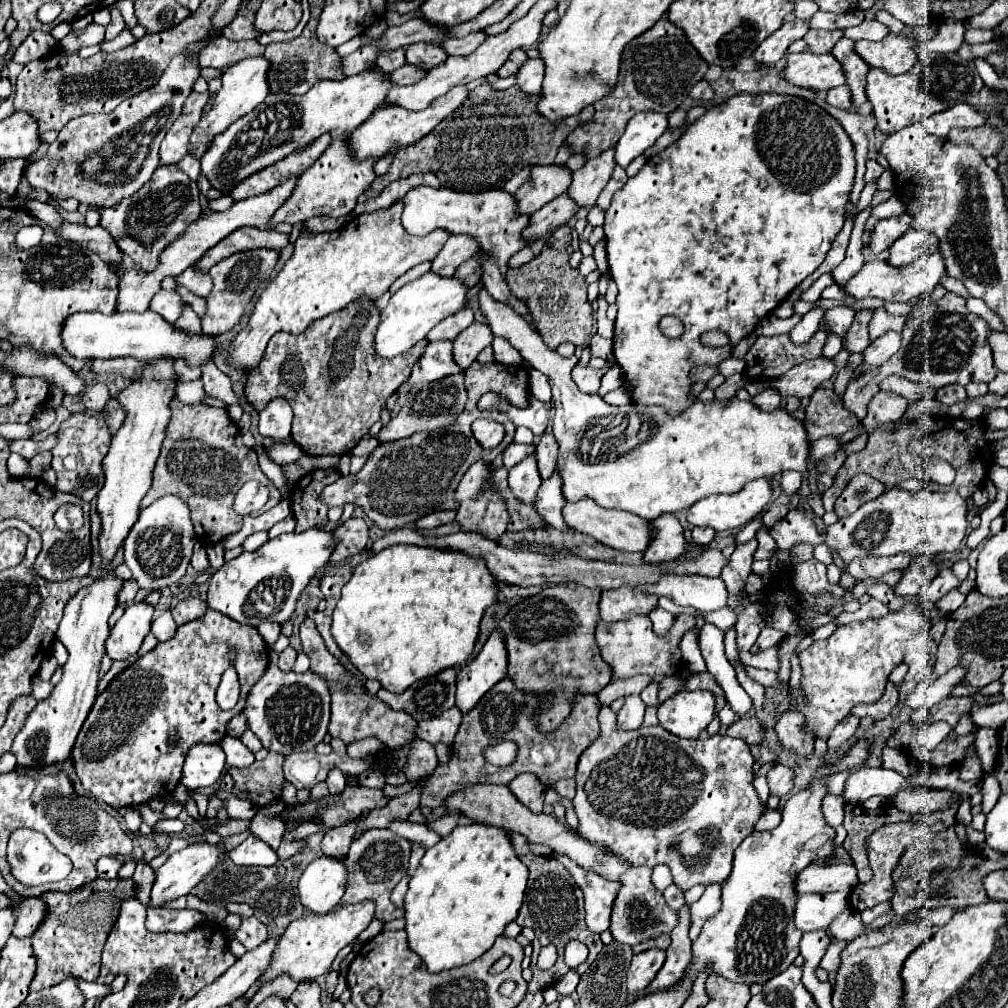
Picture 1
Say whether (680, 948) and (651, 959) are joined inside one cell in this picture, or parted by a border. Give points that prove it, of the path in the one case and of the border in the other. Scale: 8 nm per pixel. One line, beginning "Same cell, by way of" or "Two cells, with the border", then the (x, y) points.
Two cells, with the border (645, 993), (666, 961), (666, 950)

